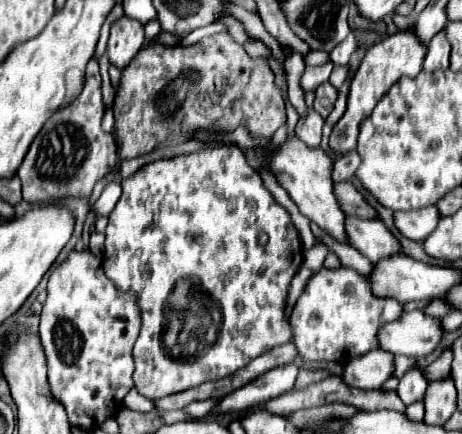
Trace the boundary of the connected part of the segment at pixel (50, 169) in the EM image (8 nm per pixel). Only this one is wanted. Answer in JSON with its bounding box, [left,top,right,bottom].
[18,57,116,203]

